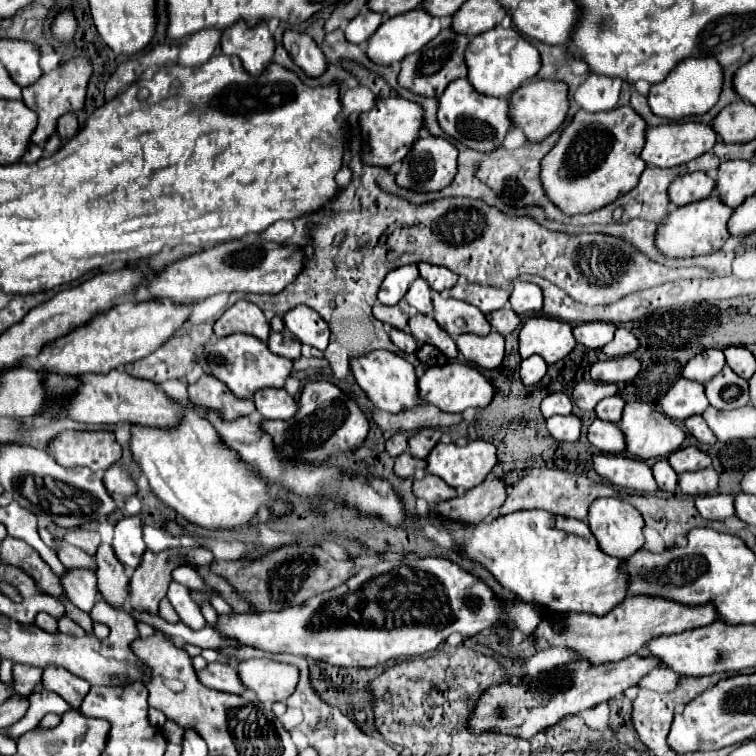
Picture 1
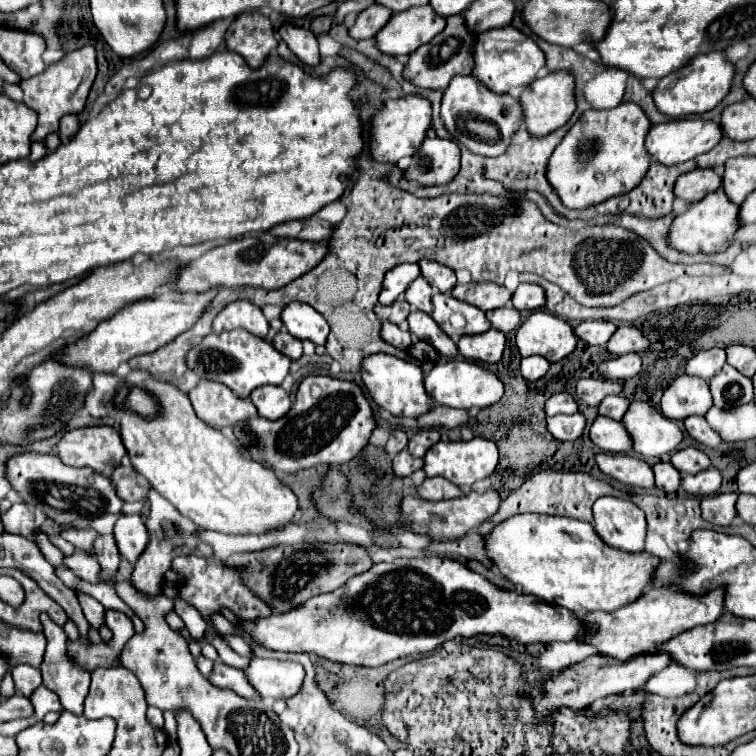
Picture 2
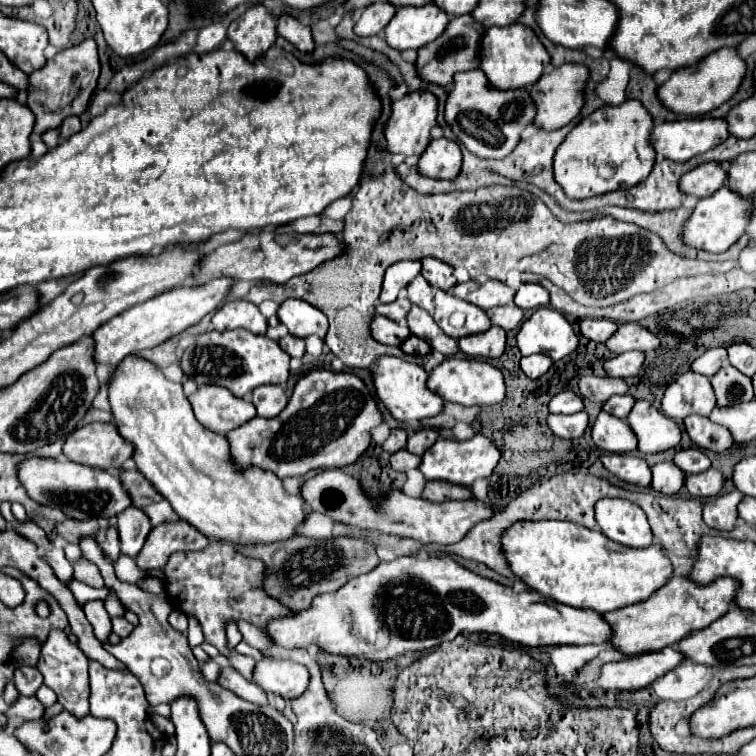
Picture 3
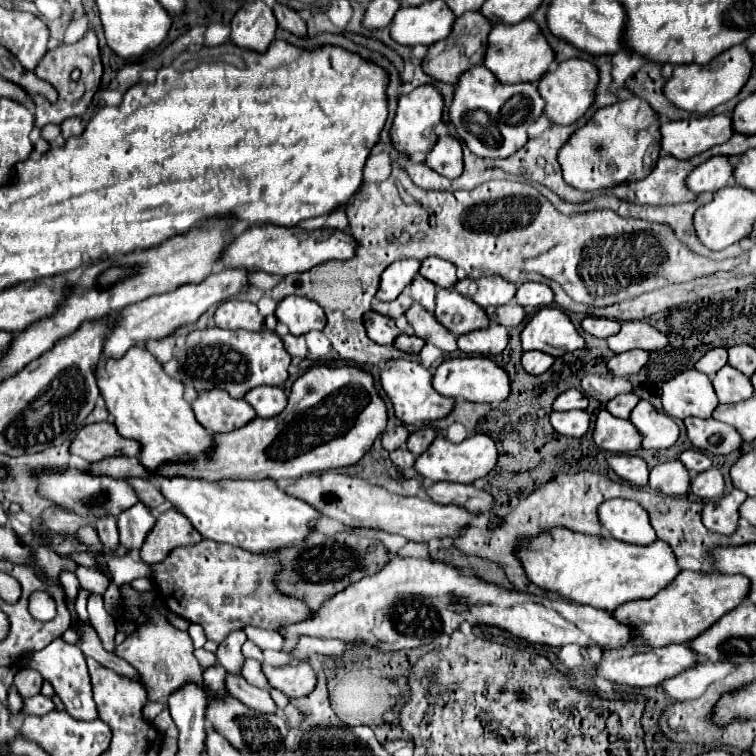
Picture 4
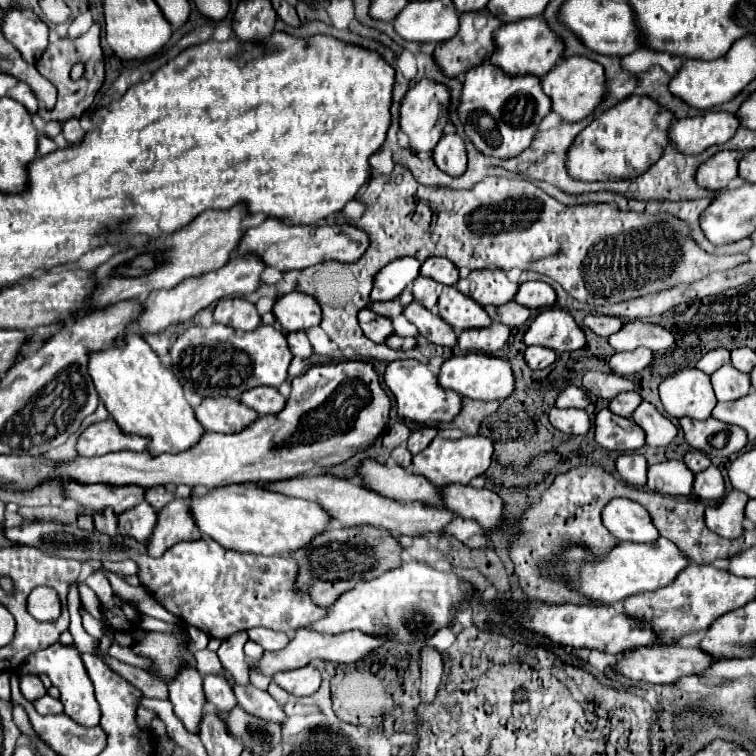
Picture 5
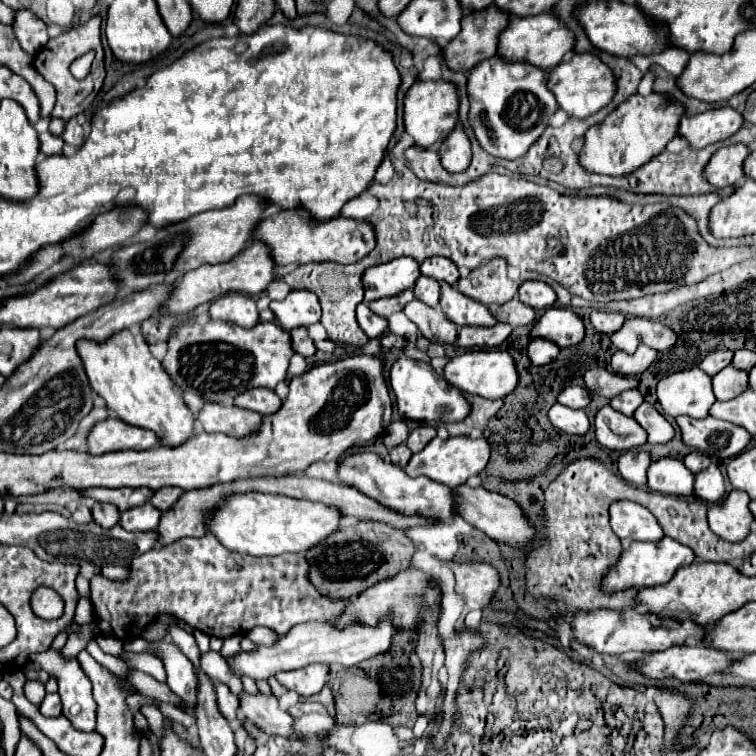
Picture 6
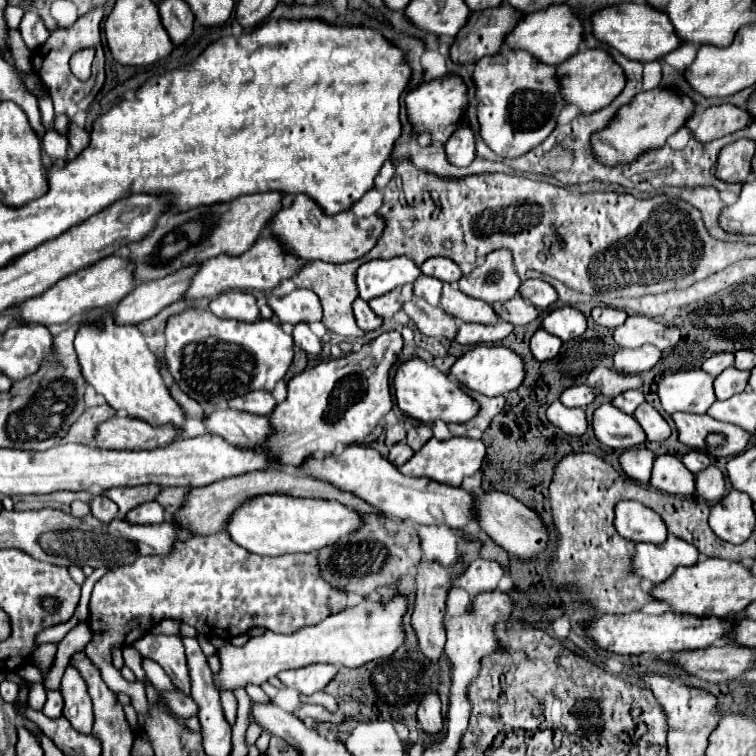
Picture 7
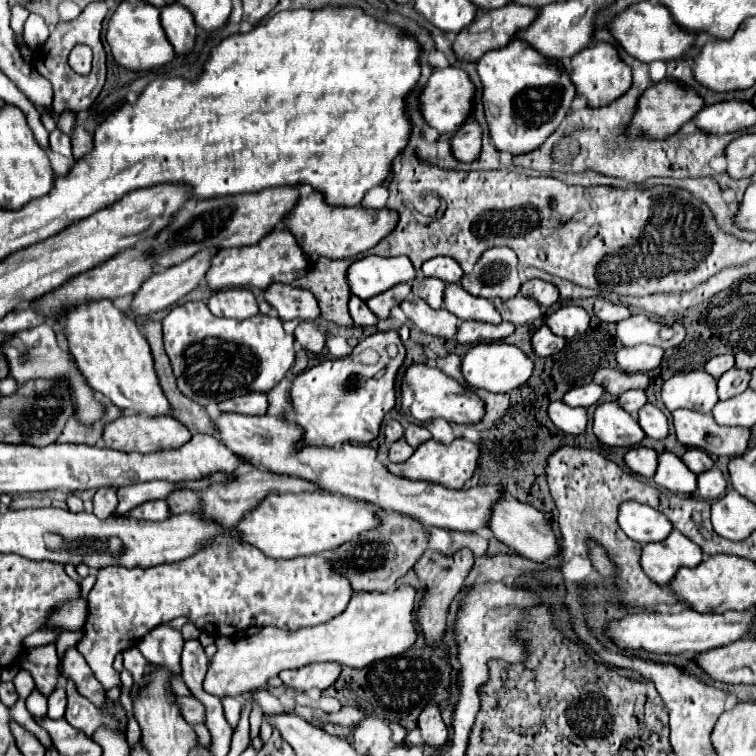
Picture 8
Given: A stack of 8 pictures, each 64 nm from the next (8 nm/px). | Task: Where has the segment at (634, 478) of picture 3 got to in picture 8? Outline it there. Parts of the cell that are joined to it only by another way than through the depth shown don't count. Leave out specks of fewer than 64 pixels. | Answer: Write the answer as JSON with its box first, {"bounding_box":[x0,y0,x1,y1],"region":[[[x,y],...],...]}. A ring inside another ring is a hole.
{"bounding_box":[624,446,658,480],"region":[[[636,446],[636,448],[628,450],[624,460],[634,474],[650,480],[656,472],[656,466],[658,466],[658,452],[652,448],[646,448],[646,446]]]}

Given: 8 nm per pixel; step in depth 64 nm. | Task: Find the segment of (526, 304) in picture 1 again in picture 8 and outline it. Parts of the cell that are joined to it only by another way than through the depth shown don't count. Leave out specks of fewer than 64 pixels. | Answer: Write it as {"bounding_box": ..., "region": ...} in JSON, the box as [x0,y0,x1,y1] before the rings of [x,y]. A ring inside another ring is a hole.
{"bounding_box":[522,280,560,306],"region":[[[526,280],[522,284],[522,294],[534,298],[542,306],[552,306],[560,298],[558,288],[546,280]]]}

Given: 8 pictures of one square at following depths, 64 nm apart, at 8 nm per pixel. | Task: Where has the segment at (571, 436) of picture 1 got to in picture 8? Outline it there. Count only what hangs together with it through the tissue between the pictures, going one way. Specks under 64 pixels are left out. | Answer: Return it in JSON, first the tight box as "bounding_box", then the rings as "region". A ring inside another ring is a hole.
{"bounding_box":[548,400,588,436],"region":[[[558,400],[548,406],[548,416],[566,434],[578,436],[578,434],[584,434],[586,430],[586,422],[588,422],[586,408],[572,408],[562,400]]]}

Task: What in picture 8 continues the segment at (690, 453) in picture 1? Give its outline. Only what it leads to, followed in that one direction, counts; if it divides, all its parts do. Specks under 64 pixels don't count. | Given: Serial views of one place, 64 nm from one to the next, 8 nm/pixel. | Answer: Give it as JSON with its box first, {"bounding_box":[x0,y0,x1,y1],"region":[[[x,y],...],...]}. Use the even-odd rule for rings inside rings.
{"bounding_box":[682,448,714,474],"region":[[[688,448],[688,452],[682,456],[682,460],[684,460],[684,464],[686,464],[692,472],[696,472],[696,474],[714,468],[714,462],[712,462],[710,454],[704,452],[704,450],[700,450],[700,448]]]}

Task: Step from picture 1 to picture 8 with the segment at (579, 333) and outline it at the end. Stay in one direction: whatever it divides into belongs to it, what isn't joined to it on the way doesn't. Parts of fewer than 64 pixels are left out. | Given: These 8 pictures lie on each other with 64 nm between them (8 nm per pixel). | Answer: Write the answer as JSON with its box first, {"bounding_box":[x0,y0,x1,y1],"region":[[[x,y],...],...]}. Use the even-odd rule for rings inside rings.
{"bounding_box":[594,298,630,322],"region":[[[596,298],[594,314],[596,314],[602,322],[620,322],[620,320],[624,320],[624,318],[630,316],[630,310],[628,310],[624,304],[608,302],[608,300],[604,300],[604,298]]]}

